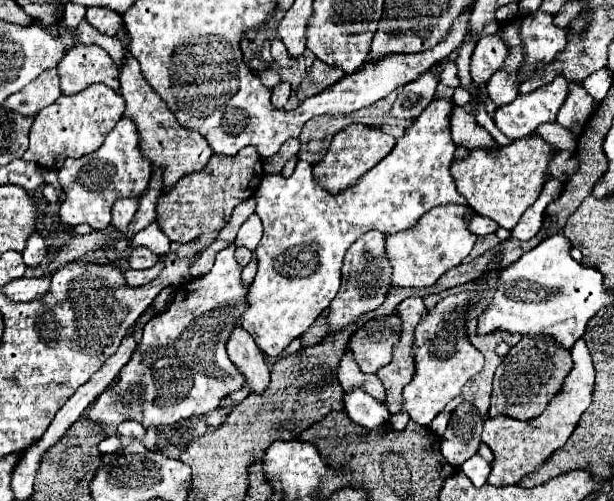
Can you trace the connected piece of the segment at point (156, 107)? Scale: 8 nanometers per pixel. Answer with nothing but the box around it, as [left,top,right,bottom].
[119,50,213,188]

